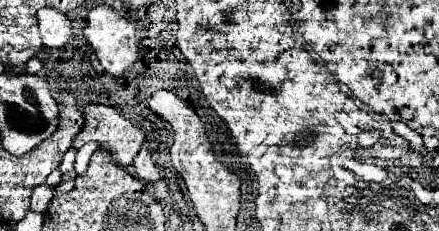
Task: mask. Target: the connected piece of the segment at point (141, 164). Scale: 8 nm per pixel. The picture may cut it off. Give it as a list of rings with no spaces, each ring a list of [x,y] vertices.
[[[147,146],[141,148],[141,152],[137,154],[133,166],[135,166],[135,172],[137,172],[139,179],[145,180],[145,182],[157,182],[159,180],[159,168],[153,164]]]

